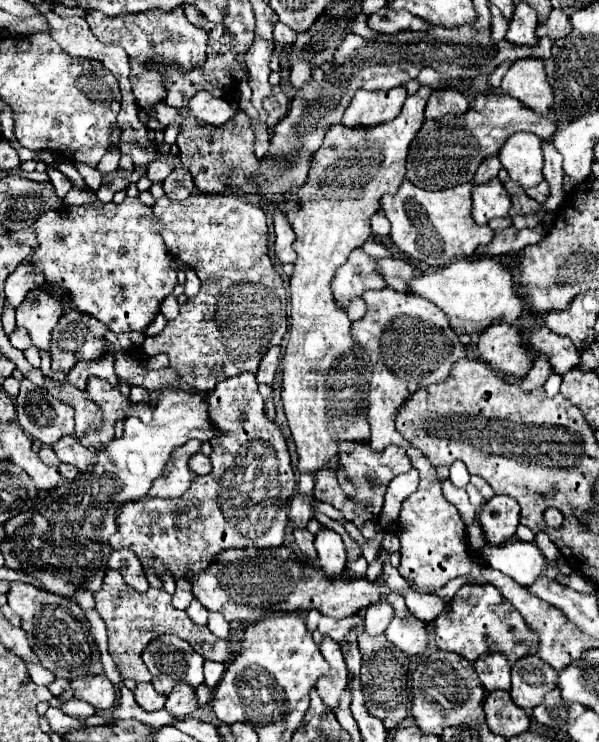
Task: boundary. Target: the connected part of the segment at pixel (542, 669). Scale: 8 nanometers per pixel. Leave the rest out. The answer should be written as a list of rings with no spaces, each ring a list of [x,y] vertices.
[[[524,656],[512,666],[510,696],[520,708],[536,708],[558,684],[558,672],[538,656]]]

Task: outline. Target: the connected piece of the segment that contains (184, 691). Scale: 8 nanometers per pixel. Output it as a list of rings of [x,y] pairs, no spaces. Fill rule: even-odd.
[[[176,684],[176,688],[168,694],[166,710],[170,710],[176,718],[186,718],[198,708],[196,690],[188,684]]]

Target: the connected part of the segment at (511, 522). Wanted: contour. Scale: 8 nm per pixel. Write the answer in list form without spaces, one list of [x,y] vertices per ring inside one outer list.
[[[498,494],[492,500],[488,500],[478,514],[486,544],[500,546],[508,542],[516,534],[518,512],[520,506],[516,504],[516,500],[510,500],[504,494]]]

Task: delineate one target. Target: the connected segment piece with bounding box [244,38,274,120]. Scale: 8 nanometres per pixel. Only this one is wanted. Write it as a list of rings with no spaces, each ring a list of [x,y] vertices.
[[[254,38],[254,44],[250,46],[250,50],[244,56],[248,72],[250,72],[248,84],[252,88],[252,104],[254,104],[254,108],[258,108],[260,120],[266,120],[266,114],[262,110],[262,102],[270,96],[270,90],[272,90],[272,86],[268,82],[268,76],[270,76],[268,62],[270,62],[272,52],[274,52],[272,40]]]

